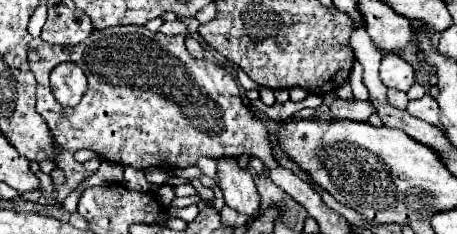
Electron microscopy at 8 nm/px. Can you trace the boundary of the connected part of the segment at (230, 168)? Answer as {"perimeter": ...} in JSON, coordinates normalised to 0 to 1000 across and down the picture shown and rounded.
{"perimeter":[[[481,675],[477,684],[477,769],[490,855],[503,889],[538,915],[551,932],[551,915],[569,880],[569,838],[556,795],[556,761],[538,718],[521,709],[516,675]]]}

